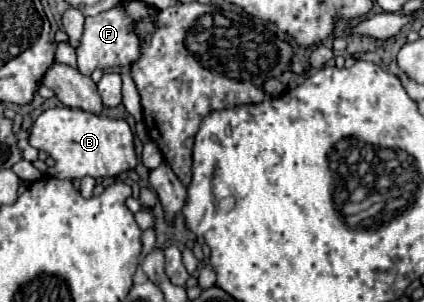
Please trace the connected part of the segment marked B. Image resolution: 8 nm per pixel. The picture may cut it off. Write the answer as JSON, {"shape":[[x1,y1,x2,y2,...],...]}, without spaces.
{"shape":[[67,106,49,108,37,116,27,134,33,148,47,152,55,160,55,166,47,169,47,174,54,178,111,178,137,166,133,132,129,124,119,118,97,116]]}

